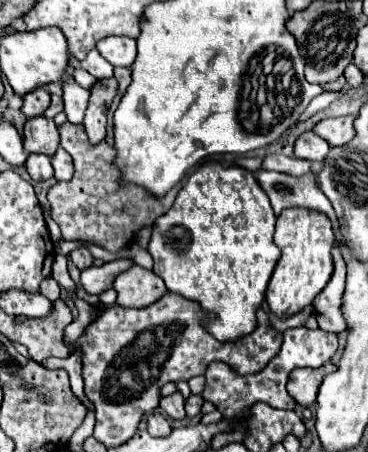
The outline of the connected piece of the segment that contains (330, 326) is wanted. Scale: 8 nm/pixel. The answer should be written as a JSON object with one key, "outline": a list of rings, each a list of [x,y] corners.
{"outline":[[[338,247],[332,249],[332,257],[334,257],[334,275],[332,275],[330,283],[324,287],[324,291],[316,296],[312,307],[314,307],[314,317],[318,327],[322,331],[342,333],[342,331],[346,331],[346,323],[340,315],[340,305],[342,305],[342,295],[344,295],[346,263],[344,263]]]}

